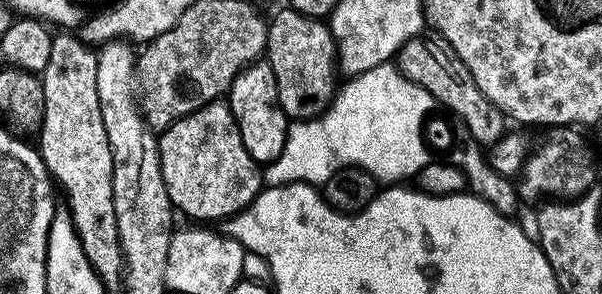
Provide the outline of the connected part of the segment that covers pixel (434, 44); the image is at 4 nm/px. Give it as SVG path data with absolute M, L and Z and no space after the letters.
M429 29L407 41L396 53L395 65L410 82L417 83L422 89L429 91L432 100L438 104L443 103L455 113L454 116L458 120L465 122L470 129L471 137L479 145L492 147L505 135L506 114L491 103L484 92L477 87L472 73L440 33Z

